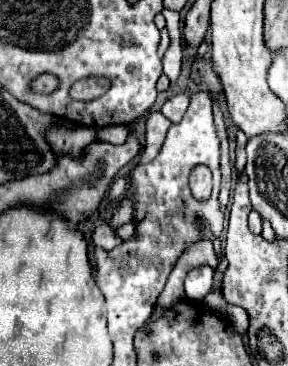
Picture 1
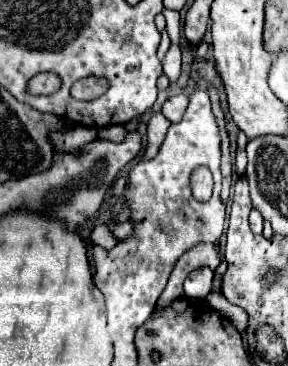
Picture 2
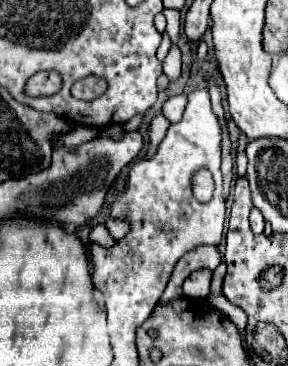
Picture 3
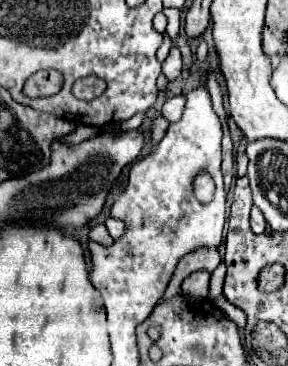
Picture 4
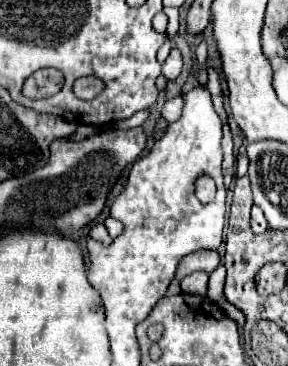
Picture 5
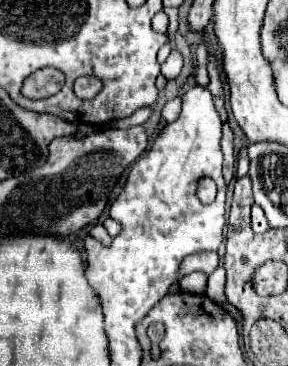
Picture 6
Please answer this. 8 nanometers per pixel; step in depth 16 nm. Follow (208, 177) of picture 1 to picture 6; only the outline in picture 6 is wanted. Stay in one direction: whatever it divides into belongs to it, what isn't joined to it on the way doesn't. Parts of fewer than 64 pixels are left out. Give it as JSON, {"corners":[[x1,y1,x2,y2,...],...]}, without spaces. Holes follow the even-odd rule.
{"corners":[[204,177,198,181,198,188,196,195,203,204,213,202,216,197,216,192,217,187,212,179]]}

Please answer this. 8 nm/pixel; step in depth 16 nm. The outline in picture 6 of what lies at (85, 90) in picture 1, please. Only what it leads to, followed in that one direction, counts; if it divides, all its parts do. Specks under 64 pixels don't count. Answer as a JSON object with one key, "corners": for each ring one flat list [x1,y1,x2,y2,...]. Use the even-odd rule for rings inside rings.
{"corners":[[84,76,84,78,78,78,74,82,74,94,78,98,94,98,98,92,102,90,102,82,94,76]]}

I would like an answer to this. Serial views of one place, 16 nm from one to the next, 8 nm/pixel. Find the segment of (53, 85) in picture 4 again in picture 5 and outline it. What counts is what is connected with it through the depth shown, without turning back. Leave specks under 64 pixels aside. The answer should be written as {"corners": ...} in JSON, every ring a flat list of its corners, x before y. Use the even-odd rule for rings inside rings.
{"corners":[[46,68,46,70,38,70,34,72,26,82,24,82,24,96,28,98,48,98,56,92,60,92,64,84,64,78,58,70,52,70,52,68]]}

